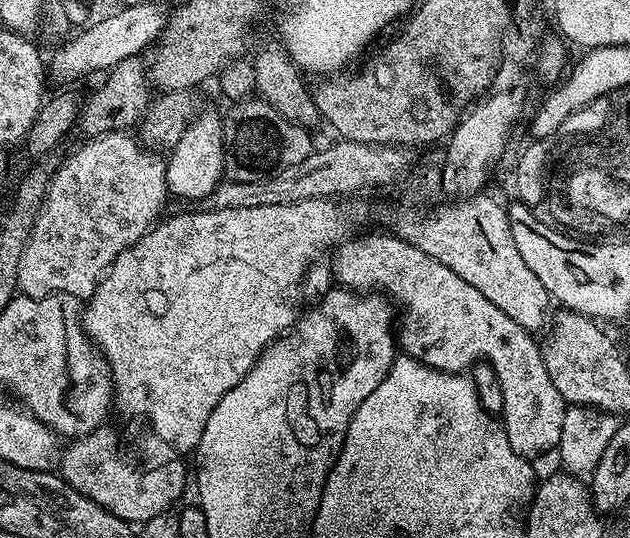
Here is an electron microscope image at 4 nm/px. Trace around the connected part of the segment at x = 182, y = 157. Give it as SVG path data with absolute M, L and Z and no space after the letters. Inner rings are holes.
M203 108L194 122L180 135L180 143L169 150L165 158L166 187L171 194L183 197L186 201L198 201L209 197L210 193L224 180L224 131L221 112Z

